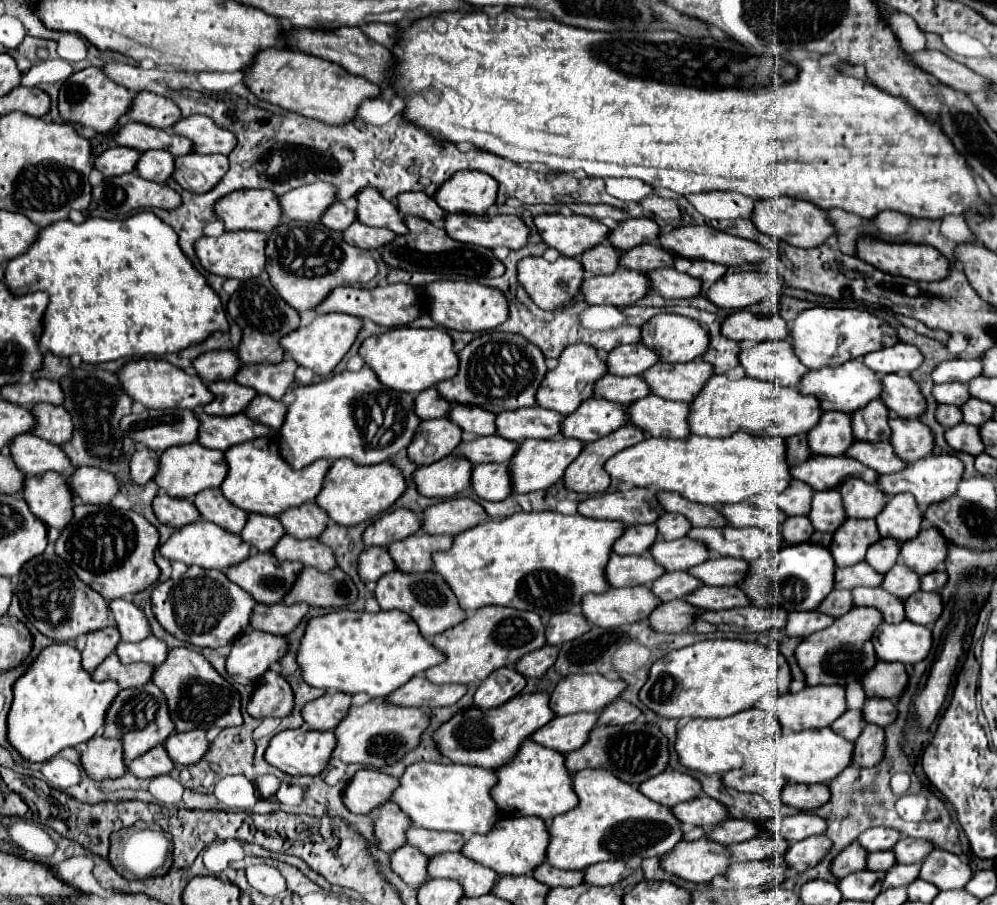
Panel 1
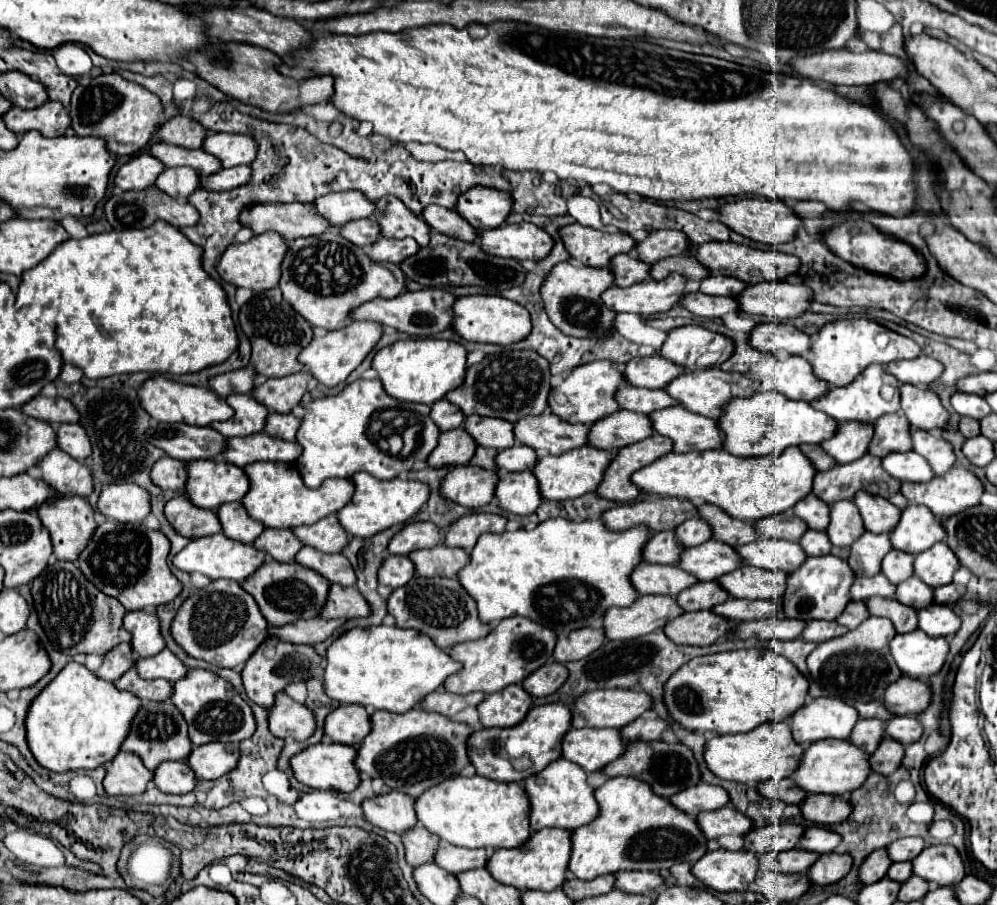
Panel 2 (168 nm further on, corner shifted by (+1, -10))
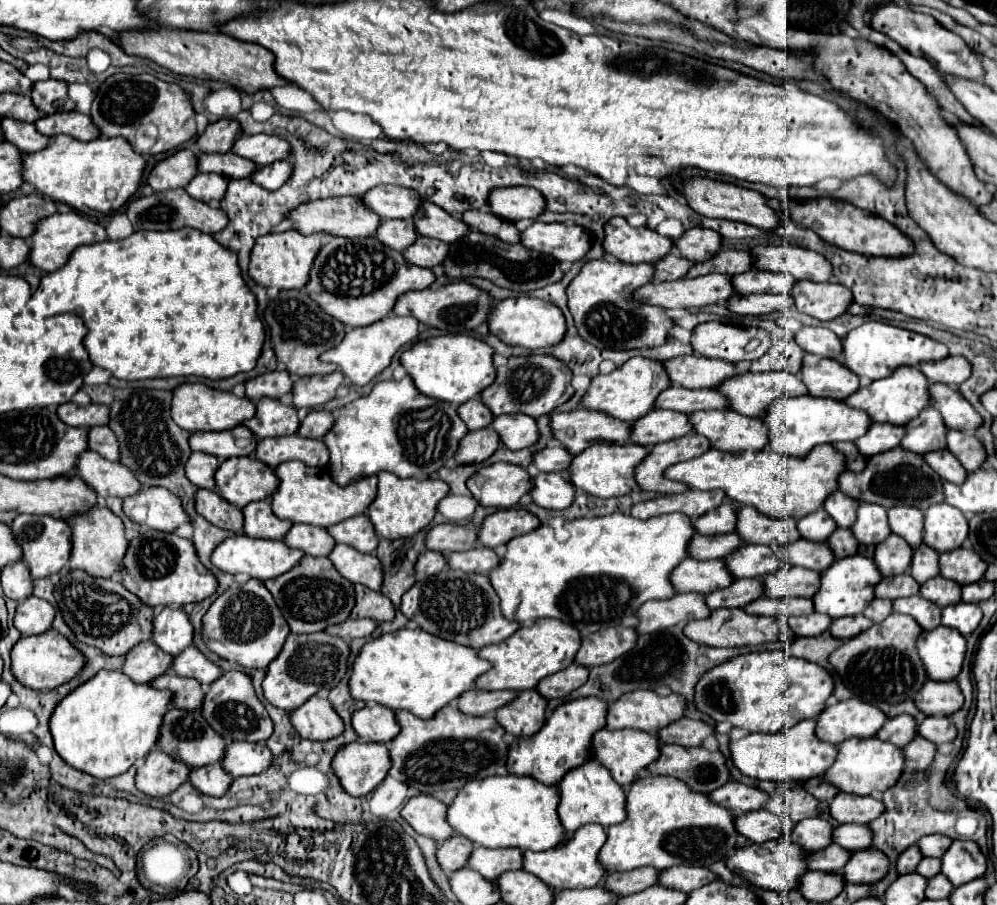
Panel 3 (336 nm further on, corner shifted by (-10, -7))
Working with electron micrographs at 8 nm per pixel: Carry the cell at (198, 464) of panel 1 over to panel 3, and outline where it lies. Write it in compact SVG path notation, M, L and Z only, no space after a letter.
M255 456L225 460L219 466L215 480L217 492L237 508L243 508L249 502L265 500L273 494L273 488L277 488L273 468L255 460Z

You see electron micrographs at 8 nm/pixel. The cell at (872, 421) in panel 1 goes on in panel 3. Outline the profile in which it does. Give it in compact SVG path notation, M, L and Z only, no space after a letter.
M925 408L921 416L917 420L911 420L905 428L907 428L907 434L901 440L903 448L919 454L945 448L947 426L935 408Z

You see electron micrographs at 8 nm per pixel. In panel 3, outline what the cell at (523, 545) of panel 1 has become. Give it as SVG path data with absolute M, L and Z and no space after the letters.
M609 514L601 518L569 520L565 528L571 534L567 542L559 542L553 528L547 524L507 542L507 554L499 568L489 574L493 588L501 598L501 612L505 618L519 622L521 626L535 624L541 618L557 618L575 626L581 634L601 630L603 620L605 628L619 626L623 618L633 616L647 600L677 594L671 584L671 572L689 556L689 536L695 534L691 518L685 514L665 514L649 520L639 520L629 514Z

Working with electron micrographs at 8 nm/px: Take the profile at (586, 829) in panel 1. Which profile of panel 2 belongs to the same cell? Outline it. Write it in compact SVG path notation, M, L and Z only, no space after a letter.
M612 777L604 785L594 791L600 813L594 821L572 831L572 855L568 863L568 871L578 879L594 879L598 875L616 873L616 871L652 871L658 873L662 869L670 869L674 863L680 863L688 855L688 863L696 863L706 853L706 837L698 829L696 821L686 813L678 811L670 805L668 799L658 797L646 783L640 783L632 777Z

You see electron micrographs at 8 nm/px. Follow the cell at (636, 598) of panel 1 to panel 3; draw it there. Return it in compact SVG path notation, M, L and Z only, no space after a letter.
M675 594L669 600L649 600L639 610L639 634L657 632L671 628L683 620L701 620L709 616L711 610L701 594Z

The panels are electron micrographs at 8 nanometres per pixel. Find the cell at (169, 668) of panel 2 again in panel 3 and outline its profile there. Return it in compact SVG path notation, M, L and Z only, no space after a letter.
M187 648L183 650L175 660L171 670L177 676L187 676L187 678L195 678L203 684L203 688L207 690L209 684L213 684L213 680L217 680L217 676L223 676L223 670L219 666L215 666L205 654L201 654L197 648Z

